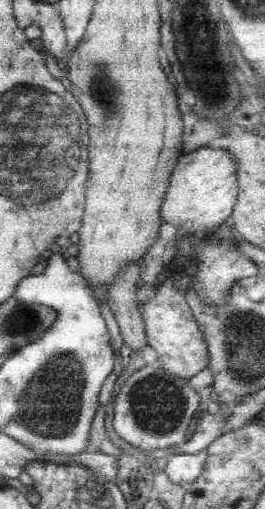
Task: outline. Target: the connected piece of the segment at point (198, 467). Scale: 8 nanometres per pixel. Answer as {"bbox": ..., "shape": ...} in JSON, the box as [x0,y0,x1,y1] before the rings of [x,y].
{"bbox":[162,450,206,486],"shape":[[[206,450],[196,454],[173,454],[167,458],[167,464],[162,471],[173,483],[183,486],[199,479],[205,459]]]}

